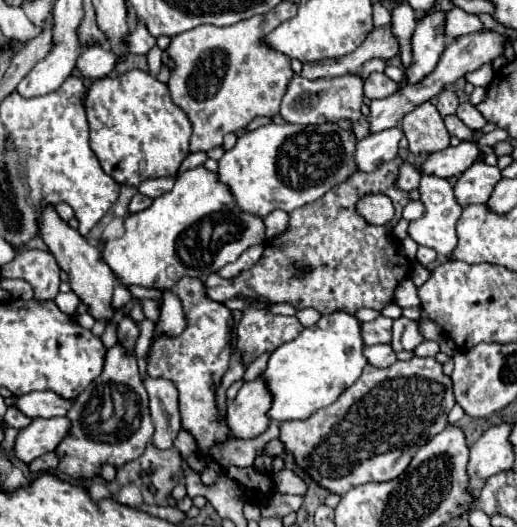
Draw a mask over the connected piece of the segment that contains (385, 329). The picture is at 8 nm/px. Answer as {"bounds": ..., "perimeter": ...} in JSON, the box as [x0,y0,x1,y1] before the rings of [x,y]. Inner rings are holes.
{"bounds":[361,317,393,345],"perimeter":[[[377,317],[375,321],[363,323],[361,333],[363,333],[365,345],[391,343],[391,325],[393,325],[393,319],[387,319],[387,317]]]}

